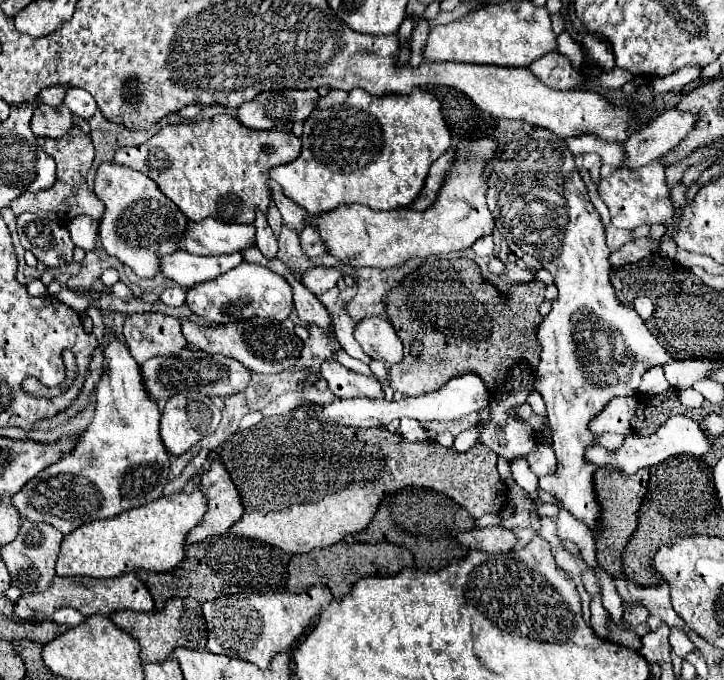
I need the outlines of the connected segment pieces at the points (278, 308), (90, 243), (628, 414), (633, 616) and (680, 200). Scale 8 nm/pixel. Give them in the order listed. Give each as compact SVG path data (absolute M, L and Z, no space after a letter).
M243 261L239 267L231 269L229 273L201 283L187 291L187 305L195 315L205 317L211 323L231 323L249 317L267 317L283 321L291 313L293 303L293 289L285 277L273 273L267 267Z
M77 215L69 225L69 233L71 233L71 239L77 247L89 251L95 247L95 235L97 235L97 221L93 221L91 217L87 215Z
M615 397L589 421L589 431L599 439L603 433L619 433L627 435L631 431L631 419L637 411L637 397Z
M629 603L629 609L625 609L625 613L623 613L623 619L631 625L647 623L647 617L649 617L649 613L639 603Z
M679 183L679 185L675 186L675 188L673 188L670 193L671 201L673 201L672 204L676 209L676 219L678 219L683 212L682 207L685 204L685 191L687 191L687 187L685 187L683 183Z

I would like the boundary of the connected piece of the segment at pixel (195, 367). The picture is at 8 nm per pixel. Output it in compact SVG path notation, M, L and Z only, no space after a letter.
M185 347L179 355L153 357L145 361L141 365L141 375L145 377L145 391L149 393L149 397L153 397L153 401L169 399L177 393L195 391L195 389L205 393L207 397L237 395L245 391L251 381L251 371L245 369L245 365L241 365L239 361L223 355L209 355L205 351L193 351L189 347Z

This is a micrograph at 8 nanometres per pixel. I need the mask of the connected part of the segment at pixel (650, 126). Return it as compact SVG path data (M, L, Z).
M667 109L657 119L651 119L639 133L633 133L633 137L625 141L625 167L637 169L661 159L693 131L695 123L697 113L685 113L679 109Z

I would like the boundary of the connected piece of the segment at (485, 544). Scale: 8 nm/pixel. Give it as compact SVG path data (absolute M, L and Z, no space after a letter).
M499 525L485 529L471 529L467 533L461 533L457 539L463 547L471 547L487 553L505 553L517 543L515 535Z

